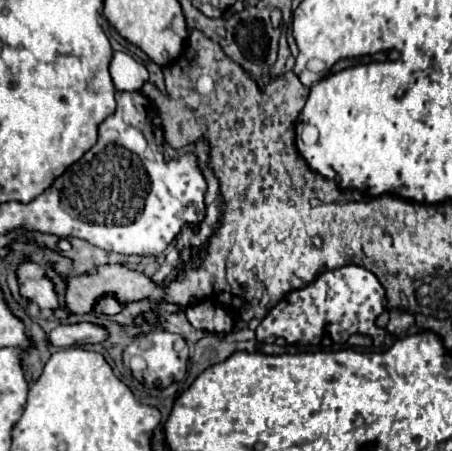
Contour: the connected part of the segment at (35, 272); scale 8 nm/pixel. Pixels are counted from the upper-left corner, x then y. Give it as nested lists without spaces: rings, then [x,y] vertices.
[[[22,264],[18,266],[18,282],[20,294],[34,302],[38,308],[58,308],[58,298],[54,292],[54,284],[44,276],[44,268],[38,264]]]

